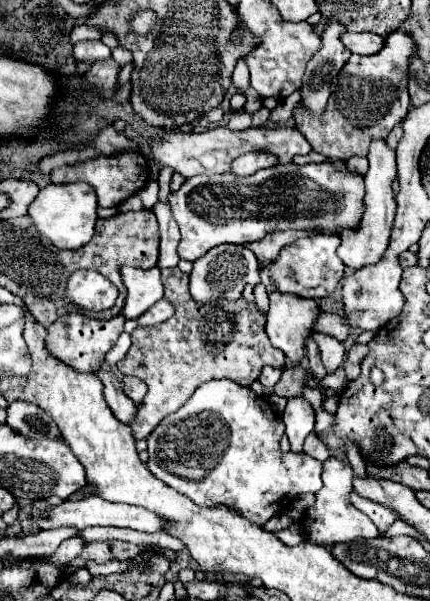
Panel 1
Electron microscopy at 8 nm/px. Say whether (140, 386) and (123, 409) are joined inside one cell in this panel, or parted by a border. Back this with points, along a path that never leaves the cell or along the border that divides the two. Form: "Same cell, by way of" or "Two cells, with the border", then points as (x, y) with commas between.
Two cells, with the border (120, 376), (122, 389), (124, 390), (124, 393), (128, 397), (130, 397), (130, 399), (134, 401), (134, 403), (138, 404)

